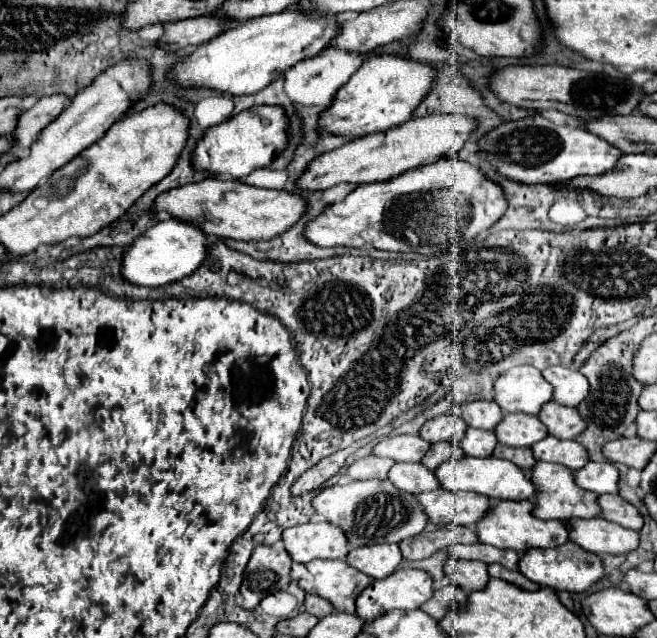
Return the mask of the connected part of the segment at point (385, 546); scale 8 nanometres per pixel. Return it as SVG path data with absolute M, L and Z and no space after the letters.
M377 543L377 545L367 545L367 547L357 547L349 551L345 561L355 567L357 571L373 577L373 579L383 579L389 577L401 563L401 551L397 545L389 543Z

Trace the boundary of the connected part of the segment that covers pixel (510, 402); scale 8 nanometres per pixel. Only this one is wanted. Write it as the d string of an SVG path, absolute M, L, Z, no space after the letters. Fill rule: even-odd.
M531 365L513 367L495 379L495 403L503 411L519 411L537 415L551 401L553 387L543 379L541 371ZM539 407L539 409L529 409Z

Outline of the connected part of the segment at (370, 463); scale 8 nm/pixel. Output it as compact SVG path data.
M363 457L357 459L355 463L351 463L347 467L347 477L353 481L361 481L361 479L387 479L387 471L391 469L395 461L393 459L383 459L383 457Z

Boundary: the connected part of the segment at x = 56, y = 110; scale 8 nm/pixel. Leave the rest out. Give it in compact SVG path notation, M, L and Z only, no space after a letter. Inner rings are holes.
M49 95L49 97L41 97L39 103L35 103L31 109L27 109L25 113L19 115L19 125L15 129L15 139L19 147L31 147L41 131L59 117L59 113L65 109L65 103L69 101L67 95Z

